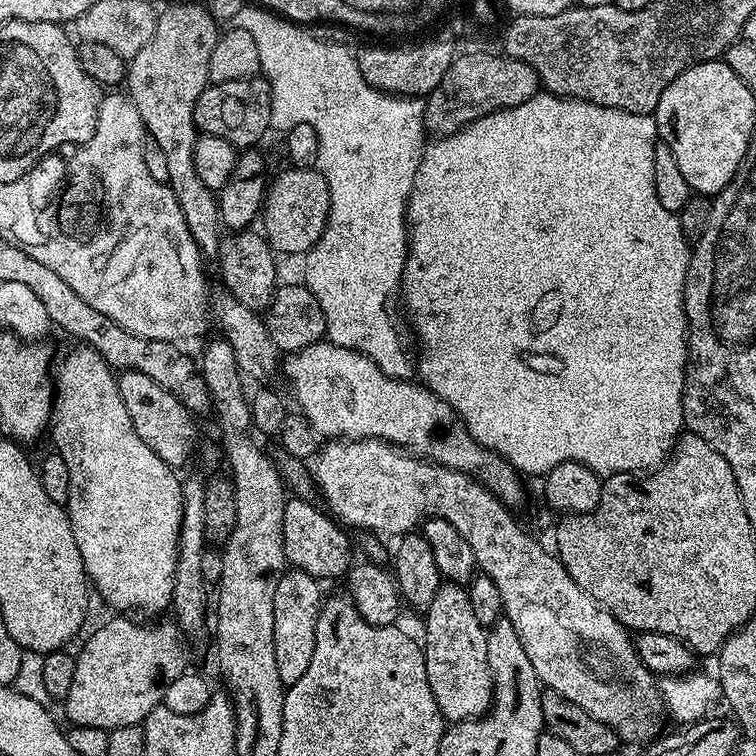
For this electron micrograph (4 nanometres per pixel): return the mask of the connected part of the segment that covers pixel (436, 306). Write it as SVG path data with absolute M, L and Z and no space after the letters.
M537 94L537 95L534 95L534 96L532 96L532 97L530 97L530 99L529 99L529 100L527 100L527 101L526 101L526 102L522 102L522 103L521 103L521 104L519 104L519 105L518 105L518 106L514 106L514 107L513 107L513 108L500 108L500 109L499 109L499 110L497 110L497 112L491 112L491 113L490 113L490 114L486 114L486 115L485 115L485 116L483 116L483 117L482 117L482 118L478 118L478 119L477 119L477 120L475 120L475 122L474 122L474 123L473 123L473 124L468 124L468 125L467 125L467 126L466 126L466 127L464 127L464 128L459 128L459 130L457 130L457 132L452 132L452 133L451 133L451 134L449 134L449 136L441 136L441 137L439 137L439 138L436 138L436 139L433 139L433 140L432 140L432 141L431 141L431 143L429 143L429 144L428 144L428 145L427 145L427 147L425 147L425 149L424 149L424 155L423 155L423 156L421 156L421 158L420 158L420 165L419 165L419 166L418 166L418 170L417 170L417 171L416 171L416 177L415 177L415 178L414 178L414 182L413 182L413 183L412 183L412 192L411 192L411 193L409 193L409 195L408 195L408 211L407 211L407 213L406 213L406 223L407 223L407 225L408 225L408 257L407 257L407 258L406 258L406 262L405 262L405 263L404 263L404 273L403 273L403 274L402 274L402 278L401 278L401 279L400 279L400 292L401 292L401 293L402 293L402 300L403 300L403 296L404 296L404 304L405 304L405 306L406 306L406 307L408 307L408 308L409 308L409 310L410 310L410 311L412 311L412 312L416 312L416 313L414 313L414 314L413 314L413 316L412 316L412 320L413 320L413 322L414 322L414 323L416 323L416 336L417 336L417 338L418 338L418 339L420 339L420 360L419 360L419 356L418 356L418 380L419 380L419 383L421 383L421 384L423 384L423 385L424 385L424 387L425 387L425 388L429 388L429 389L431 389L431 391L432 391L432 393L434 393L434 394L435 394L435 396L437 396L437 397L438 397L438 398L442 398L442 399L443 399L443 400L444 400L444 401L445 401L445 402L446 402L446 403L448 403L448 405L449 405L449 406L450 406L450 407L451 407L451 408L452 408L452 409L453 409L453 410L454 410L454 411L455 411L455 412L456 412L456 415L457 415L457 416L459 416L459 417L460 417L460 420L461 420L461 421L462 421L462 422L463 422L463 424L464 424L464 429L465 429L465 430L466 430L466 431L468 431L468 432L469 432L469 433L470 433L470 435L472 435L472 436L473 436L473 438L475 438L475 439L476 439L476 441L477 441L477 442L479 442L479 444L481 444L481 446L482 446L482 447L483 447L483 448L489 448L489 450L490 450L490 451L492 451L492 452L496 452L496 453L497 453L497 454L498 454L498 455L500 455L500 456L501 456L501 457L502 457L502 459L503 459L503 460L505 460L505 461L506 461L506 462L510 462L510 463L511 463L511 464L512 464L512 466L513 466L513 468L515 468L515 469L516 469L516 471L517 471L517 472L519 472L519 473L521 473L521 474L523 474L523 475L524 475L524 476L525 476L525 477L528 477L528 476L537 476L537 478L540 478L540 477L543 477L543 476L544 476L544 475L545 475L545 474L546 474L546 473L548 473L548 472L549 472L549 471L550 471L550 470L554 470L554 466L558 466L558 465L559 465L559 464L561 464L561 463L562 463L562 462L570 462L570 461L571 461L571 460L573 460L573 461L574 461L574 462L578 462L578 463L579 463L579 464L584 464L584 465L586 465L586 467L588 467L588 468L589 468L589 469L590 469L590 470L594 470L594 471L595 471L595 472L597 472L597 473L598 473L598 474L599 474L599 476L601 476L601 477L602 477L602 478L607 478L607 477L609 477L609 476L617 476L617 474L619 474L619 473L620 473L620 472L627 472L627 473L629 473L629 474L644 474L644 473L647 473L647 472L648 472L648 471L649 471L649 470L655 470L655 469L657 469L657 468L659 468L659 467L660 467L660 465L661 465L661 464L663 464L663 463L664 463L664 461L665 461L665 460L667 460L667 459L668 459L668 457L669 457L669 456L671 456L671 455L672 455L672 449L673 449L673 448L675 448L675 446L676 446L676 441L677 441L677 440L679 440L679 439L680 439L680 437L681 437L681 435L682 435L682 429L683 429L683 428L684 428L684 411L683 411L683 410L682 410L682 394L683 394L683 393L684 393L684 369L685 369L685 368L687 368L687 366L688 366L688 319L687 319L687 318L686 318L686 314L685 314L685 313L684 313L684 283L685 283L685 282L686 282L686 274L687 274L687 273L688 273L688 261L689 261L689 259L690 259L690 242L689 242L689 240L688 240L688 239L686 239L686 237L684 237L684 235L683 235L683 234L682 234L682 226L681 226L681 225L680 225L680 217L679 217L679 215L677 215L677 213L674 213L674 212L671 212L671 211L670 211L670 210L666 210L666 208L665 208L665 207L664 207L664 206L662 206L662 202L658 202L658 194L654 194L654 150L655 150L655 149L656 149L656 146L657 146L657 143L658 143L658 137L657 137L657 135L656 135L656 117L655 117L655 115L652 115L652 114L645 114L645 113L642 113L642 112L627 112L627 111L626 111L626 110L622 110L622 109L621 109L621 108L607 108L607 107L606 107L606 106L598 106L598 105L597 105L597 104L591 104L591 103L590 103L590 102L586 102L586 101L585 101L585 100L574 100L574 99L571 99L571 98L569 98L569 97L566 97L566 96L554 96L554 95L551 95L551 94Z

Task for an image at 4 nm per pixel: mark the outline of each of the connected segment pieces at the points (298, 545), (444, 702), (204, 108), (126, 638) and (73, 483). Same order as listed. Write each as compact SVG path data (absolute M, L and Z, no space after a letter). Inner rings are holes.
M292 498L285 503L282 514L282 542L284 558L291 567L327 582L345 575L354 563L352 544L343 527L323 507L315 508L312 500Z
M451 582L441 583L424 620L424 665L430 690L445 721L475 720L492 706L492 675L486 662L488 634L470 606L467 587Z
M263 75L251 80L235 80L221 84L209 83L194 106L194 122L197 133L226 138L238 150L252 150L272 128L270 118L270 86Z
M116 614L113 620L105 622L88 636L88 641L75 653L74 682L70 685L70 694L62 702L62 708L68 715L68 724L72 726L94 726L111 730L122 726L140 726L150 714L150 710L163 705L166 686L186 670L188 652L184 649L186 637L174 622L168 624L139 624L136 620L127 620L127 615Z
M72 346L64 357L59 357L54 368L54 395L52 398L52 419L50 421L51 446L54 452L61 456L69 471L69 498L66 511L70 518L70 530L74 530L74 542L78 542L78 554L82 554L84 569L88 575L91 587L100 591L100 596L109 604L112 610L128 610L124 608L141 608L144 612L160 612L169 607L172 602L174 578L176 577L176 559L178 558L178 538L182 526L182 483L181 477L142 438L138 438L138 430L134 430L134 422L130 422L130 414L126 414L126 402L118 394L117 373L93 348L87 346Z

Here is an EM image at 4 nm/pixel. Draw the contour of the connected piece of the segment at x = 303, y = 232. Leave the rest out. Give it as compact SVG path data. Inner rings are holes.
M289 167L266 188L262 209L262 235L276 254L300 252L306 254L319 242L324 233L330 210L330 190L326 178L316 168Z

